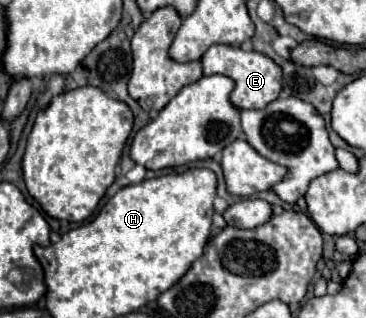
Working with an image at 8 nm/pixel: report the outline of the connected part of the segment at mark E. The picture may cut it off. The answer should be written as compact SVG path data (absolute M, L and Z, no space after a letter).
M211 45L207 49L207 53L201 57L203 61L203 75L227 75L235 81L235 91L231 93L231 101L235 107L239 109L263 109L267 103L275 101L281 93L281 67L267 57L265 53L259 53L255 49L245 51L241 47L233 47L233 45Z

